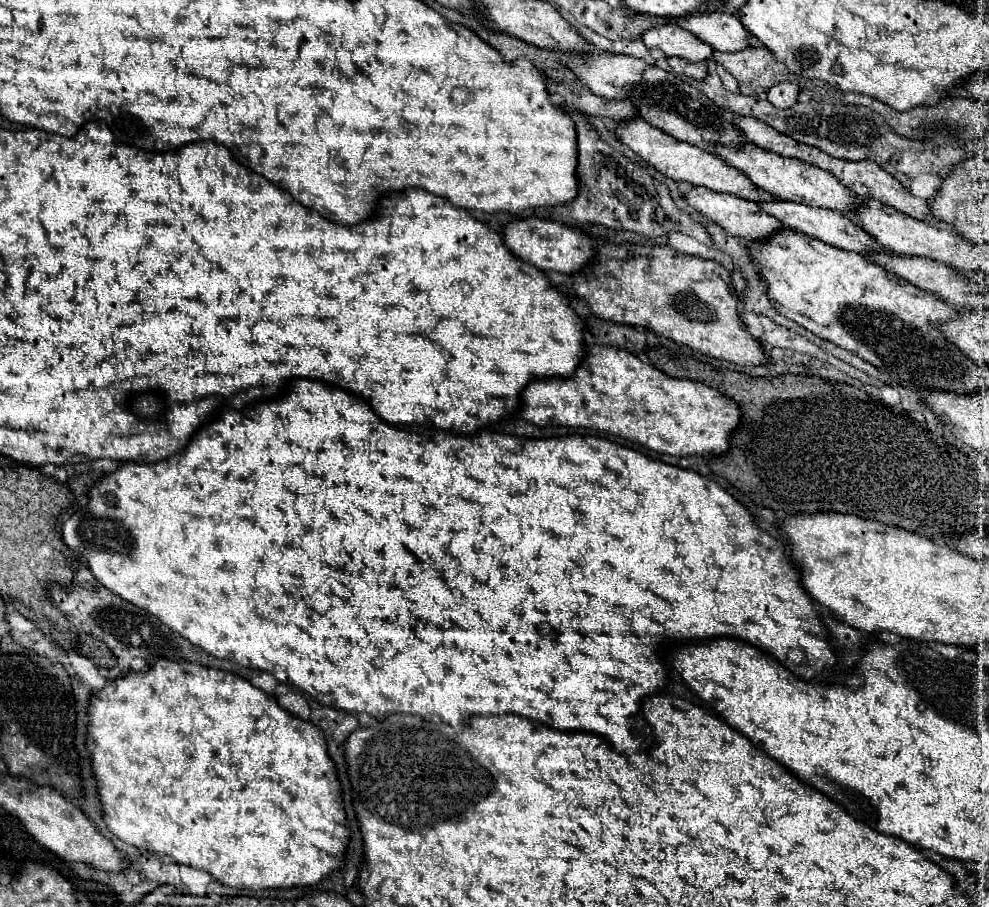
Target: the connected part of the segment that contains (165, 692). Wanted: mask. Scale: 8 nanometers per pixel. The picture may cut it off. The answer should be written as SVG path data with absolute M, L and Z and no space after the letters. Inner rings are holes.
M151 660L149 668L143 672L129 670L125 676L109 680L105 688L93 694L89 704L87 722L89 742L87 752L91 756L91 770L97 782L101 814L107 828L123 842L149 850L153 854L171 856L177 864L187 864L211 874L217 882L231 888L265 890L265 888L291 888L291 886L311 886L325 878L329 872L341 868L341 858L345 844L349 840L349 830L345 826L345 812L341 806L341 788L333 762L327 756L327 744L323 732L311 722L299 720L297 716L283 710L271 696L263 690L251 686L241 676L231 672L215 670L187 660Z

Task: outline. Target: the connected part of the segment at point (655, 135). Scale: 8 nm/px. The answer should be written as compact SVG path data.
M637 118L637 120L627 120L625 124L617 122L615 126L615 138L631 148L641 160L645 160L649 166L653 166L657 172L665 174L667 178L675 180L675 182L689 182L693 186L705 186L713 192L727 192L727 194L735 194L735 196L741 196L745 200L753 200L753 202L759 202L759 200L765 200L769 202L773 196L769 192L763 192L759 188L755 188L751 184L749 178L745 178L743 172L731 168L729 164L725 164L723 160L719 160L715 154L707 152L707 150L701 150L697 146L691 146L687 142L681 142L653 126L649 126L645 120Z

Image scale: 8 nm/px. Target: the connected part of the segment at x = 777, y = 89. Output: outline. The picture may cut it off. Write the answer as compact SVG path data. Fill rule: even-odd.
M779 82L767 90L767 100L777 108L791 108L797 102L799 86L791 82Z

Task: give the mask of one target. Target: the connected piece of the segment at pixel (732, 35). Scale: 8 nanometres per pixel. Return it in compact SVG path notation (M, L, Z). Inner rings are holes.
M729 12L665 20L665 24L675 24L689 30L719 52L741 52L741 48L751 46L751 34L743 28L741 20Z

